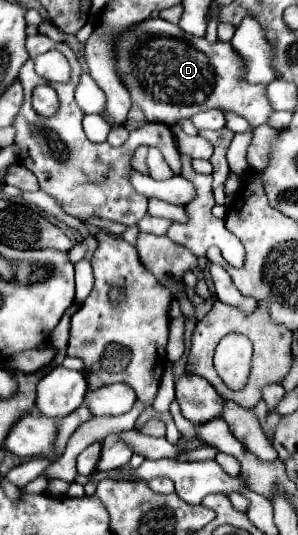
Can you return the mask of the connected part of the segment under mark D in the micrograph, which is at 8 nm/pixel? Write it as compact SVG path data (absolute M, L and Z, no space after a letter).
M162 18L146 20L132 28L128 36L120 36L116 60L124 86L132 94L132 102L144 110L148 122L174 126L182 118L216 108L236 112L252 126L260 126L268 124L274 112L266 96L266 84L250 84L244 80L246 64L230 42L208 42L206 38L188 36L180 26Z

